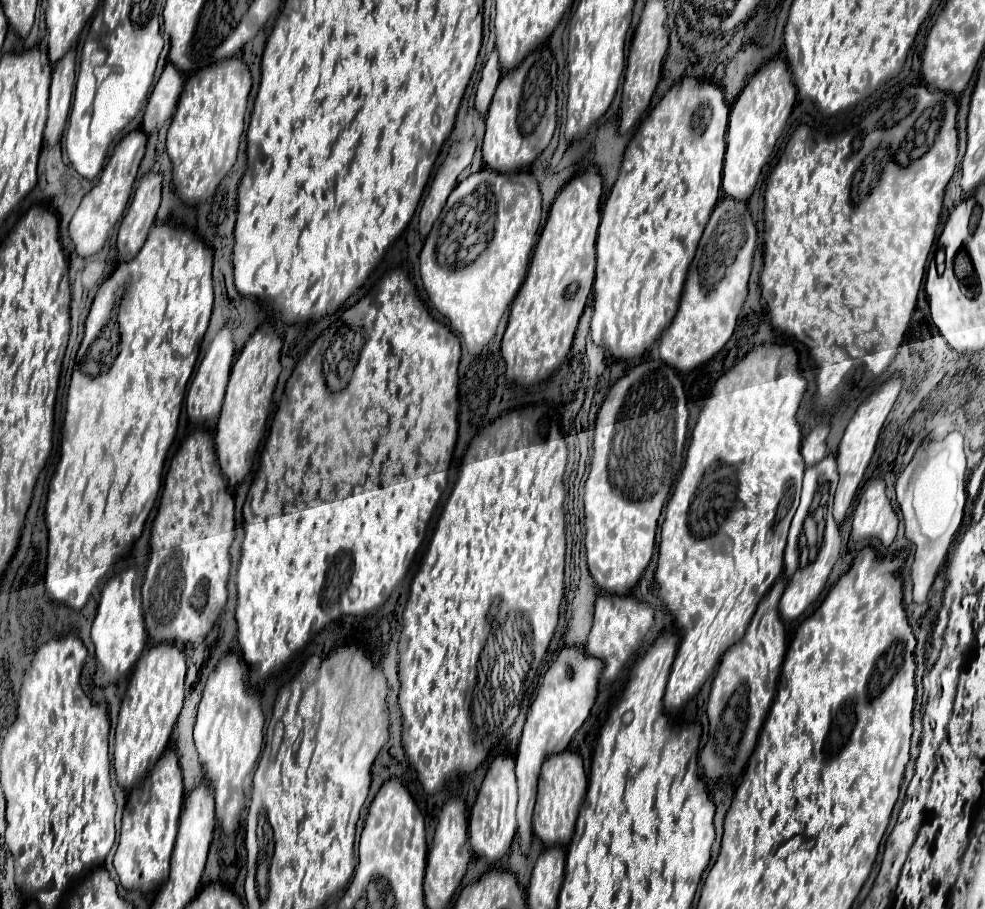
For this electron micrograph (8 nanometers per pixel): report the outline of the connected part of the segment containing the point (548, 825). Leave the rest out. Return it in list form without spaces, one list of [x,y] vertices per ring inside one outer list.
[[[565,750],[545,760],[541,768],[537,804],[535,804],[535,814],[533,814],[533,830],[535,830],[535,836],[539,836],[543,844],[567,846],[571,842],[577,816],[579,816],[579,806],[585,798],[585,792],[587,792],[587,774],[583,768],[583,758],[579,754]]]

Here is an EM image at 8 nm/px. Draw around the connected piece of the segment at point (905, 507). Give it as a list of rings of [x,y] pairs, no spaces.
[[[951,432],[949,436],[937,442],[921,444],[911,464],[897,478],[895,488],[897,488],[897,502],[905,518],[905,536],[917,546],[915,560],[911,566],[913,600],[917,604],[923,604],[927,600],[929,588],[947,558],[955,532],[961,526],[963,508],[967,500],[965,484],[967,484],[967,466],[963,452],[963,436],[959,432]]]

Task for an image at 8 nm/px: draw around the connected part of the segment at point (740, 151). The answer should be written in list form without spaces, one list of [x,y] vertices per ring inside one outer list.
[[[771,60],[765,64],[743,88],[741,96],[733,104],[729,114],[729,130],[727,130],[727,152],[723,166],[723,190],[727,196],[735,200],[749,200],[759,180],[761,168],[771,156],[777,138],[781,136],[787,118],[795,104],[795,86],[791,80],[791,72],[785,62]]]

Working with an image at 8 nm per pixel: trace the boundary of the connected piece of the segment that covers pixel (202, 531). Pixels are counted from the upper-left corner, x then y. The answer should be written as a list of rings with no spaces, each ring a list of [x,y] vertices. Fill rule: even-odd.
[[[197,430],[191,434],[173,456],[169,472],[165,476],[165,488],[157,508],[157,516],[151,528],[151,558],[143,582],[143,616],[145,628],[153,642],[171,644],[197,644],[203,642],[213,624],[217,622],[227,602],[227,578],[231,570],[229,546],[233,542],[235,528],[235,504],[227,492],[227,482],[217,466],[213,434]]]

